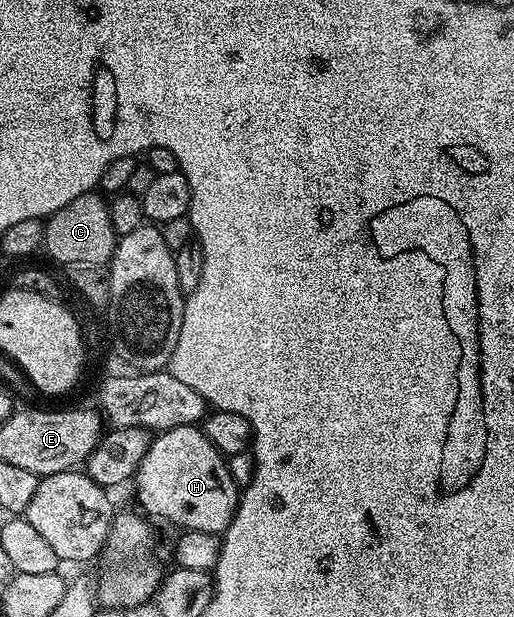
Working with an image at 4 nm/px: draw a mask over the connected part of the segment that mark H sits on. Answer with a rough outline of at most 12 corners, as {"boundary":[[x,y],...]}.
{"boundary":[[199,425],[162,430],[133,478],[148,518],[222,535],[241,492]]}

